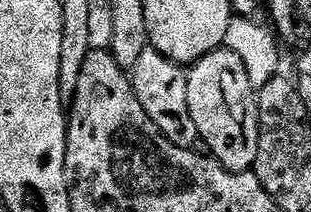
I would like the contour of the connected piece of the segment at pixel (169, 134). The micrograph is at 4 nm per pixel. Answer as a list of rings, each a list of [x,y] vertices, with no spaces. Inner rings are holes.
[[[149,46],[130,68],[129,75],[133,90],[137,94],[137,102],[141,102],[141,110],[149,114],[153,126],[157,126],[159,133],[169,142],[173,142],[173,146],[191,149],[199,134],[189,112],[188,73],[184,65],[175,64],[165,58],[165,54]]]

